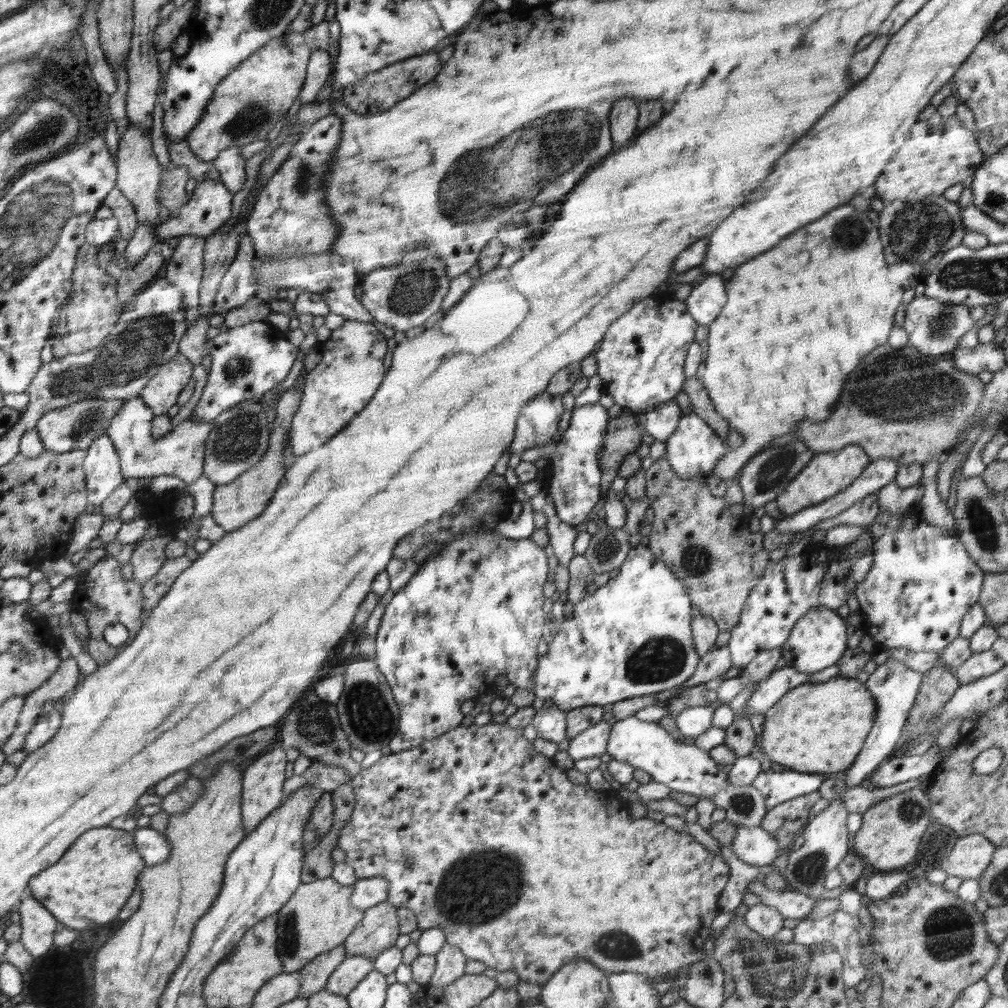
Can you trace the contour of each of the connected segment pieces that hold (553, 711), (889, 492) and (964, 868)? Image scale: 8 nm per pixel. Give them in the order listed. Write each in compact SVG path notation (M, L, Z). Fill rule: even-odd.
M554 706L538 709L531 720L537 736L557 744L561 743L567 738L566 713L561 708Z
M920 481L918 485L910 488L899 490L894 482L886 484L876 492L878 498L878 508L882 512L890 512L892 516L904 514L906 510L916 507L919 501L923 498L924 484Z
M983 834L959 837L940 867L947 876L959 876L962 880L977 879L990 864L996 849Z

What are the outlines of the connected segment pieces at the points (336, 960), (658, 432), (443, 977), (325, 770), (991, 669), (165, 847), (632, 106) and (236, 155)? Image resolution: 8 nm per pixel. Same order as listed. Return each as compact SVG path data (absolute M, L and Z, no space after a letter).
M344 944L329 953L322 953L319 957L314 958L313 961L300 970L302 982L301 990L298 991L298 997L308 998L321 989L325 989L328 978L332 975L332 972L334 972L337 966L346 958Z
M675 400L665 405L658 405L656 409L645 413L645 431L656 440L665 441L676 428L682 410Z
M445 944L435 955L435 958L435 972L428 983L430 986L442 986L444 989L446 985L452 984L454 980L465 976L464 970L467 959L458 946Z
M314 761L306 771L300 775L292 775L284 784L286 794L301 786L318 787L324 793L331 793L339 786L350 782L352 778L341 766L328 766L323 761Z
M990 649L982 651L981 653L972 653L972 656L957 669L953 670L953 673L960 681L960 684L964 685L994 674L1004 665L1004 660Z
M140 827L133 833L137 839L137 850L147 862L147 867L160 864L171 851L171 844L160 831L152 827Z
M622 98L610 109L610 130L614 140L612 152L629 145L628 142L636 136L636 120L638 120L638 105L635 98Z
M231 146L221 150L220 154L211 160L214 176L223 182L223 185L232 193L242 189L246 180L244 171L245 161L240 154L241 147Z

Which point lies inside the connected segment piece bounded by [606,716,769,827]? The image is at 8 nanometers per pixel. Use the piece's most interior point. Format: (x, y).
(685, 768)

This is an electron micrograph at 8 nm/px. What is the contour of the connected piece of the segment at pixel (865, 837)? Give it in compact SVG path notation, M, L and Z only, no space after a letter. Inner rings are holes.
M920 787L904 791L885 798L870 806L862 815L861 828L853 836L854 848L858 854L864 856L866 862L878 868L881 872L890 872L894 868L905 867L915 856L921 843L921 838L932 819L930 799Z

